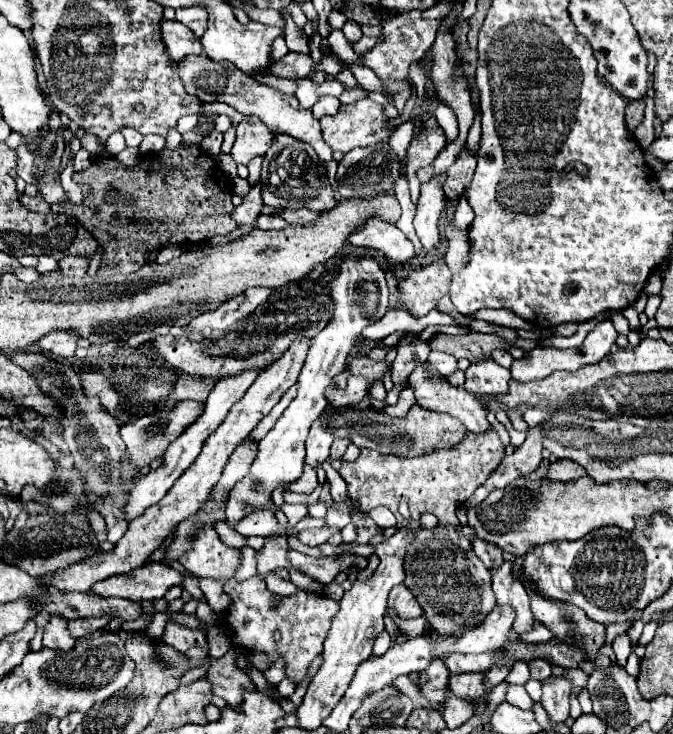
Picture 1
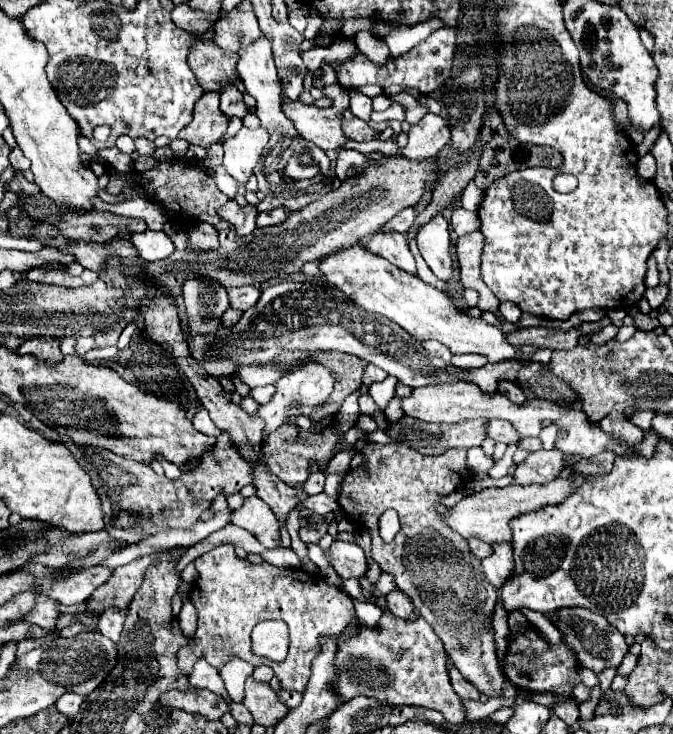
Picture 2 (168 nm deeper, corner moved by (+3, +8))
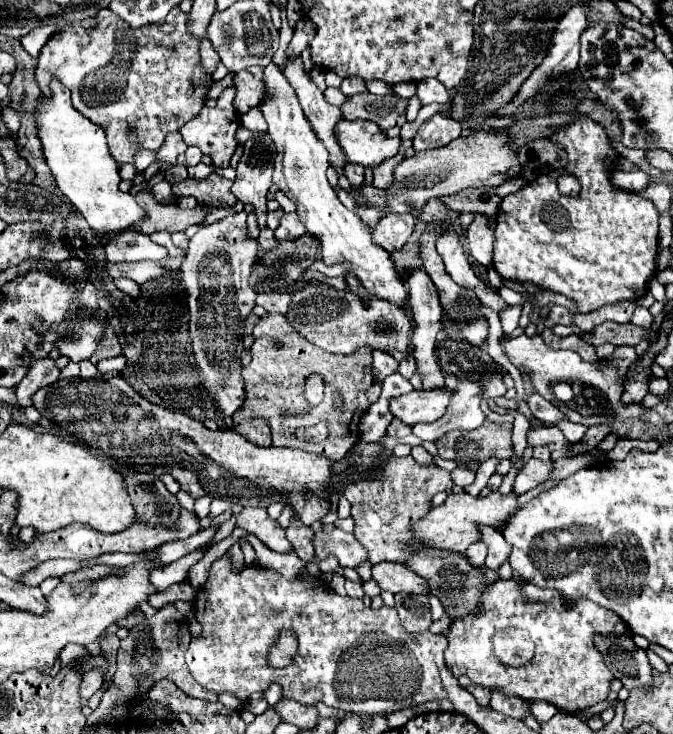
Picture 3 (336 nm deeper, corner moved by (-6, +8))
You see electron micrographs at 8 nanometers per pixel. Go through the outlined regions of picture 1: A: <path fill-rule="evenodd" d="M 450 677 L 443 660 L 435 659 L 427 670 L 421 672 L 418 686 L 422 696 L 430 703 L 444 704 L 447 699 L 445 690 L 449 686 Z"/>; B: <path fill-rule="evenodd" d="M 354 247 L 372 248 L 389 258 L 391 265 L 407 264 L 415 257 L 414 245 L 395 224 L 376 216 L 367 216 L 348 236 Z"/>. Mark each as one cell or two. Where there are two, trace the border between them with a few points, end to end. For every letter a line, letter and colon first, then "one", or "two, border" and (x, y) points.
A: one
B: one

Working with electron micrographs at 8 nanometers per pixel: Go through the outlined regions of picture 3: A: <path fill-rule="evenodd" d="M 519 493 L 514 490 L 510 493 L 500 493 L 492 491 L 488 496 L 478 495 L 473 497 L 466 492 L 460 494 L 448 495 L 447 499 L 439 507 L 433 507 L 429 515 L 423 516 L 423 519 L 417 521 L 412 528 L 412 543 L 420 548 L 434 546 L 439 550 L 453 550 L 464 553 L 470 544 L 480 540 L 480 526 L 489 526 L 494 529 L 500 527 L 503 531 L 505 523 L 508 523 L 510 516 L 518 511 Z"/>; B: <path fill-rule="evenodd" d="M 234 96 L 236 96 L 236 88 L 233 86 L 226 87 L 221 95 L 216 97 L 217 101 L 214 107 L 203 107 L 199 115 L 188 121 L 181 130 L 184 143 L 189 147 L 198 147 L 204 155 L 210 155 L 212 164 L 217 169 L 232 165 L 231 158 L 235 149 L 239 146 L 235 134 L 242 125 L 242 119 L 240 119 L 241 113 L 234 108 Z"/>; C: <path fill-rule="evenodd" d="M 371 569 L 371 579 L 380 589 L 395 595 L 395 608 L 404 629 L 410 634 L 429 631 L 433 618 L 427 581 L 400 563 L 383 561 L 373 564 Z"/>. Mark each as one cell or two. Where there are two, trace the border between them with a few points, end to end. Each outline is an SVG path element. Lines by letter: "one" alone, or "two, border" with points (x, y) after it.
A: one
B: one
C: two, border (428, 594), (398, 592), (395, 595)

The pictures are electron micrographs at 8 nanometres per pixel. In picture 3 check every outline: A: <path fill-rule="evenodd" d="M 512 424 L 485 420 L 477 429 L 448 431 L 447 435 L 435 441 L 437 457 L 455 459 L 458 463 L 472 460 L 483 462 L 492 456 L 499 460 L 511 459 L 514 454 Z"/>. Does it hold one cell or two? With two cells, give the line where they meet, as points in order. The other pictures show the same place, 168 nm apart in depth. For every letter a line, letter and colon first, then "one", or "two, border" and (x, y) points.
A: one

